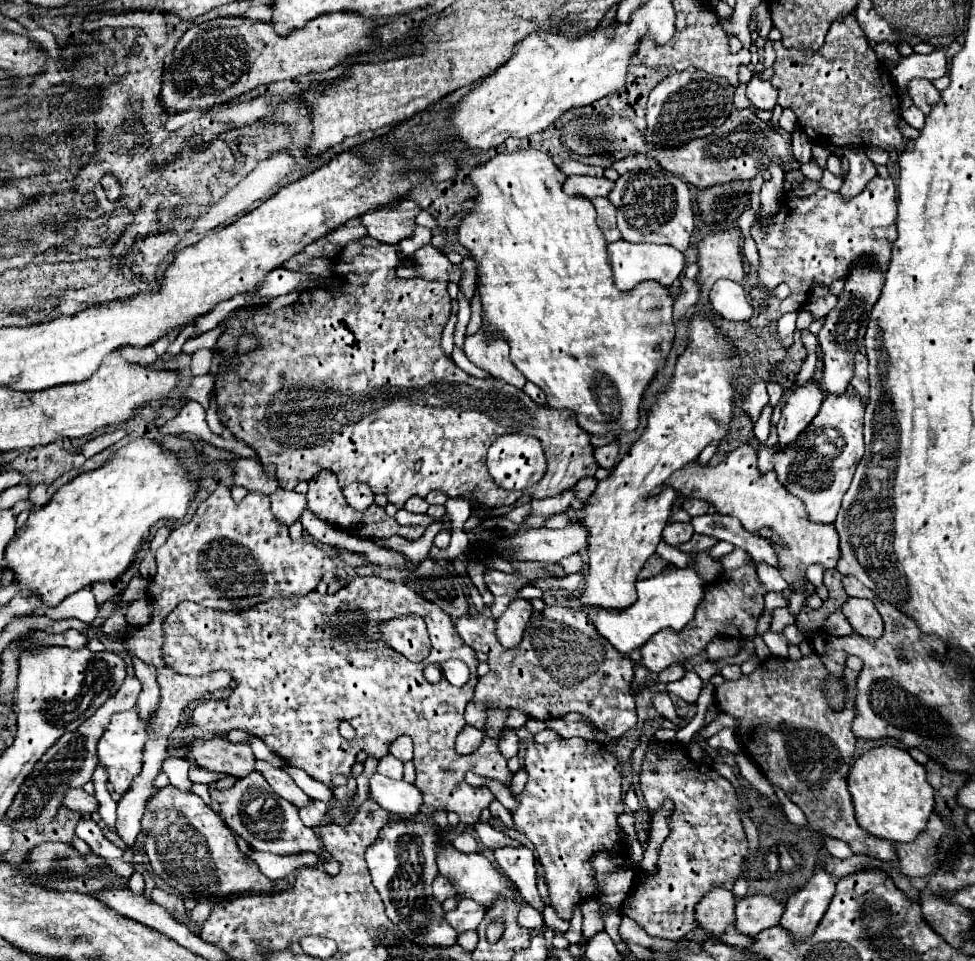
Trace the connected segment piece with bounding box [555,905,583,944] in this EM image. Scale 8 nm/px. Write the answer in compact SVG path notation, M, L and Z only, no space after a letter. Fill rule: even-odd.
M577 905L573 909L573 916L570 920L569 930L564 934L561 931L555 931L555 936L562 936L566 938L570 943L577 944L583 937L582 922L583 915L580 909L580 905Z

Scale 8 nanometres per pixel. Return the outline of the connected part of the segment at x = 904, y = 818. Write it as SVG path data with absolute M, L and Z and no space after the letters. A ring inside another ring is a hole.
M879 746L857 758L849 772L849 792L853 796L857 824L875 838L889 842L913 842L925 830L933 812L933 788L927 782L925 768L911 758L907 750Z

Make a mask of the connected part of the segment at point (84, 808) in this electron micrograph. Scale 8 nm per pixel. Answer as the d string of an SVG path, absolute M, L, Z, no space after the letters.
M83 788L69 790L69 794L65 794L65 798L63 798L61 804L65 808L75 810L75 812L81 812L81 814L93 814L93 812L99 810L99 804L97 804L95 796L87 794Z

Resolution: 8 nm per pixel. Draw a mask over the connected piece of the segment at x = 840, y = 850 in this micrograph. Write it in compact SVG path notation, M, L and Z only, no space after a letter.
M823 838L823 846L825 846L825 850L829 850L829 854L833 858L847 858L853 854L851 848L845 846L845 842L835 840L835 838Z

